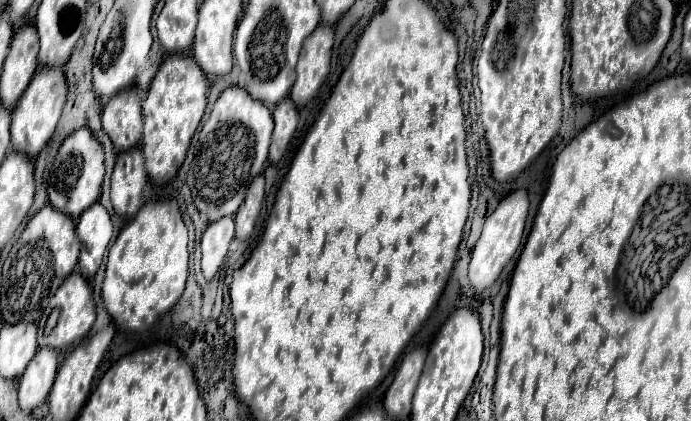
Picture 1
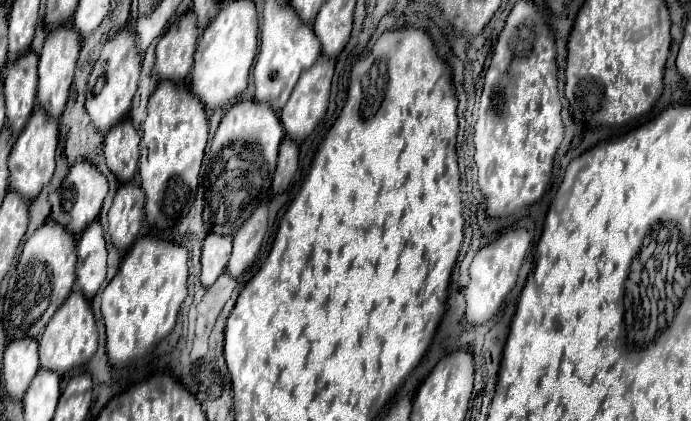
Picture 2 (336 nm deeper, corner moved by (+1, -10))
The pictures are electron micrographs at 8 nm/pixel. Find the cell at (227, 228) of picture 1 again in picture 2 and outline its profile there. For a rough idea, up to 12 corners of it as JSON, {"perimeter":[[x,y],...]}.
{"perimeter":[[232,236],[204,238],[200,282],[212,286],[226,270]]}

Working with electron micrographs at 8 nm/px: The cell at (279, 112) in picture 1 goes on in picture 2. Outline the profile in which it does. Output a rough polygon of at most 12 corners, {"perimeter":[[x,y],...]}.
{"perimeter":[[280,144],[272,194],[282,194],[298,170],[298,144]]}

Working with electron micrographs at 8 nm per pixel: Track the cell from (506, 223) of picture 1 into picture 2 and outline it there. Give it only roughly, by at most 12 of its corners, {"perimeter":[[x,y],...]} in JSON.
{"perimeter":[[526,228],[502,234],[470,264],[468,324],[488,322],[516,286]]}

